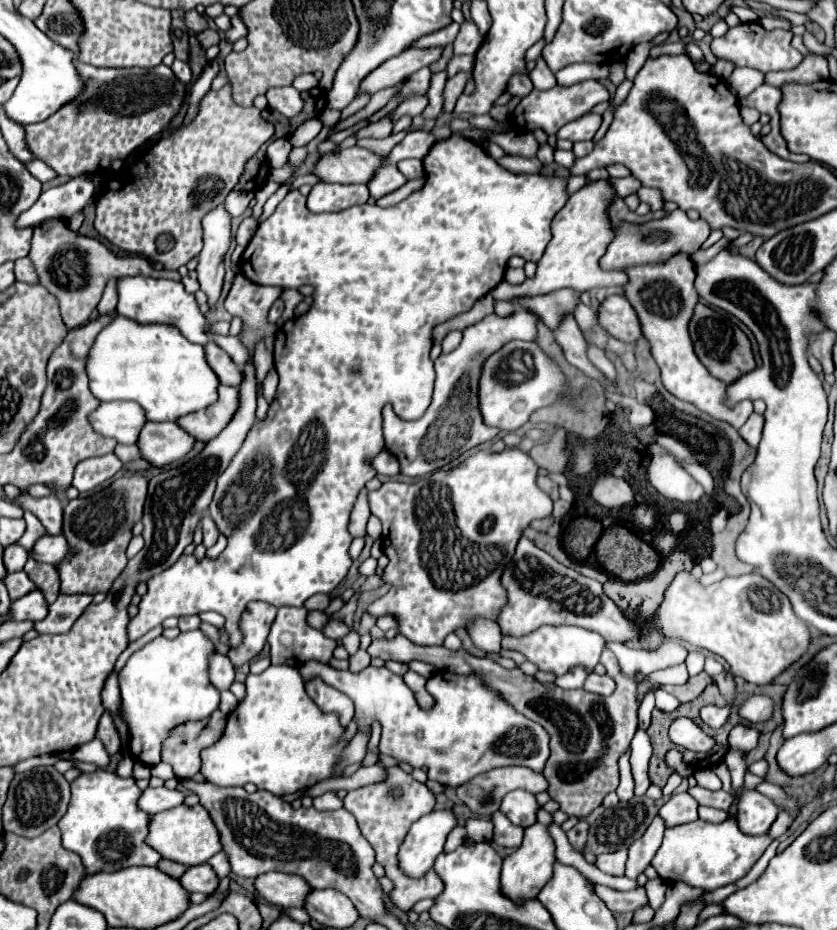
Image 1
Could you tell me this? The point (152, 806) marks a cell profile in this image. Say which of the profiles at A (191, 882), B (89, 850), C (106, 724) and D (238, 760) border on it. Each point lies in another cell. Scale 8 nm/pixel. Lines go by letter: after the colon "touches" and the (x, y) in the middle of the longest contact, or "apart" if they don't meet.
A: apart
B: touches (139, 807)
C: apart
D: apart

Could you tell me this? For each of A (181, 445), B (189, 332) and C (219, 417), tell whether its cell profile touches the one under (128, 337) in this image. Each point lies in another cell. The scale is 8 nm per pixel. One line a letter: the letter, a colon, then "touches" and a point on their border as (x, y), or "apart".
A: touches (161, 421)
B: touches (162, 323)
C: touches (201, 408)

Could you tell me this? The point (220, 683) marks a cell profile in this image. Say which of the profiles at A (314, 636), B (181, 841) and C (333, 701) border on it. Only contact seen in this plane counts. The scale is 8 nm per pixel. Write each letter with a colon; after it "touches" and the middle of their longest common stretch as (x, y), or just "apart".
A: apart
B: apart
C: apart

